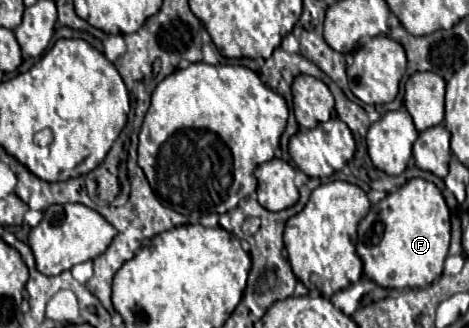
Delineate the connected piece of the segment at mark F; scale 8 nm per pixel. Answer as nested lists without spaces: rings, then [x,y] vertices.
[[[412,178],[408,184],[388,194],[382,202],[374,204],[358,226],[356,252],[362,258],[364,274],[384,288],[426,288],[444,270],[444,260],[450,248],[450,210],[442,192],[424,178]]]

